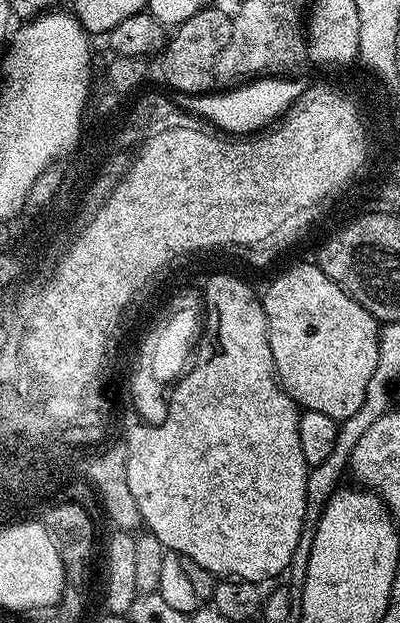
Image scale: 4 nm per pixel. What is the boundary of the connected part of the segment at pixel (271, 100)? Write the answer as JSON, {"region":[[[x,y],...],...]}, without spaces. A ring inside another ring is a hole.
{"region":[[[300,76],[257,78],[241,86],[206,94],[182,94],[178,97],[181,108],[209,122],[221,132],[231,136],[249,136],[277,122],[304,94],[308,81]]]}

